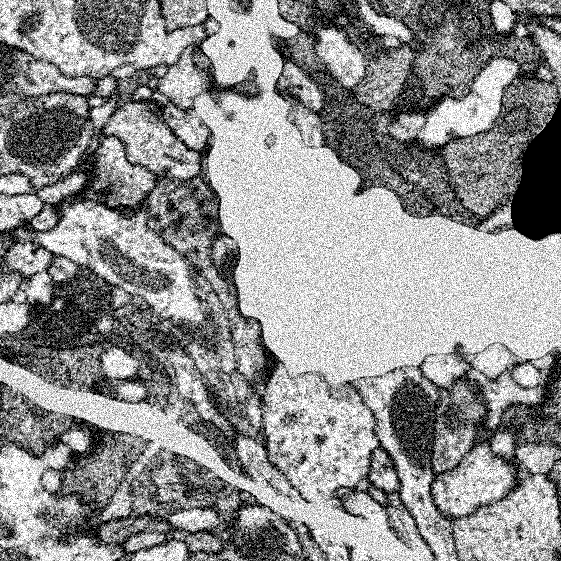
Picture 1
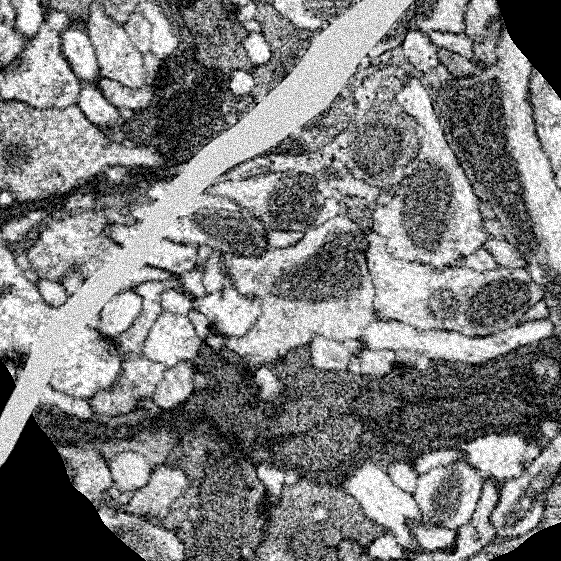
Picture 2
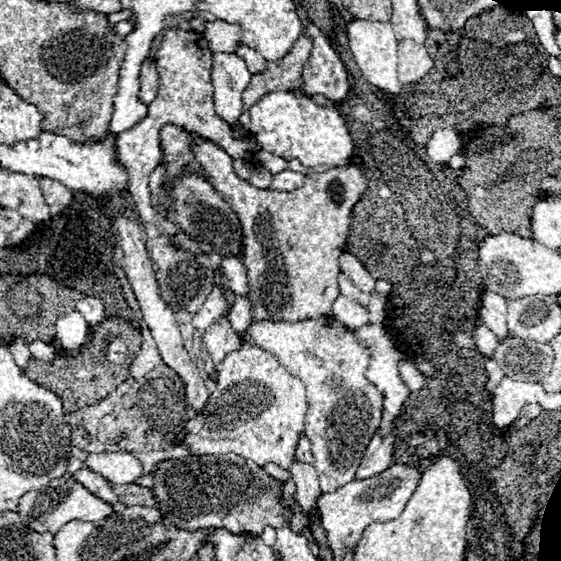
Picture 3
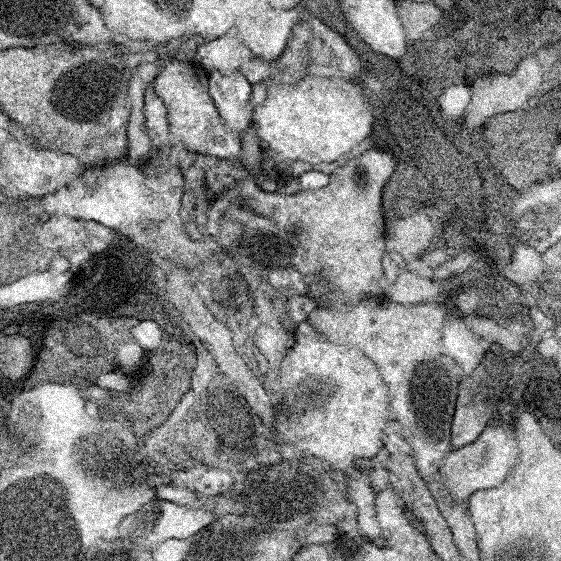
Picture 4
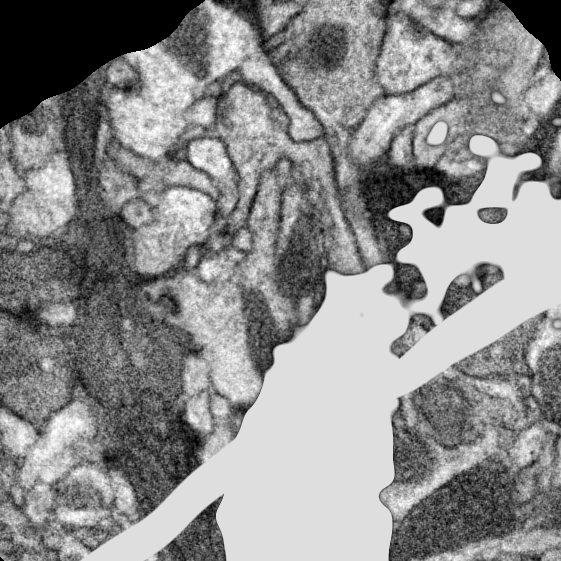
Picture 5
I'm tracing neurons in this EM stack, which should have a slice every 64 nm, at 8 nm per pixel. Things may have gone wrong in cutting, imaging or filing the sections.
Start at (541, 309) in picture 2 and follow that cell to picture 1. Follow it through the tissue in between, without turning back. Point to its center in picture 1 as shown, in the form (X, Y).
(456, 417)

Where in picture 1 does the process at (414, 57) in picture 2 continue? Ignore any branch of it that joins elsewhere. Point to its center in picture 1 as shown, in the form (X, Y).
(191, 521)

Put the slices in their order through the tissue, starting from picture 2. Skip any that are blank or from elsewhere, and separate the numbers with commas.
2, 5, 3, 4, 1

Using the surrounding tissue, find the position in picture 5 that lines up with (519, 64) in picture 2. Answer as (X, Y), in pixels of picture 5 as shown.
(538, 546)

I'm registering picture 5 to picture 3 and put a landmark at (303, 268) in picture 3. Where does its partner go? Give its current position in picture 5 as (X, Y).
(237, 353)

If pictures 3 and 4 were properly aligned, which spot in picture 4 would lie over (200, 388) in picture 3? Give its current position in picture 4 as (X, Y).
(260, 391)

